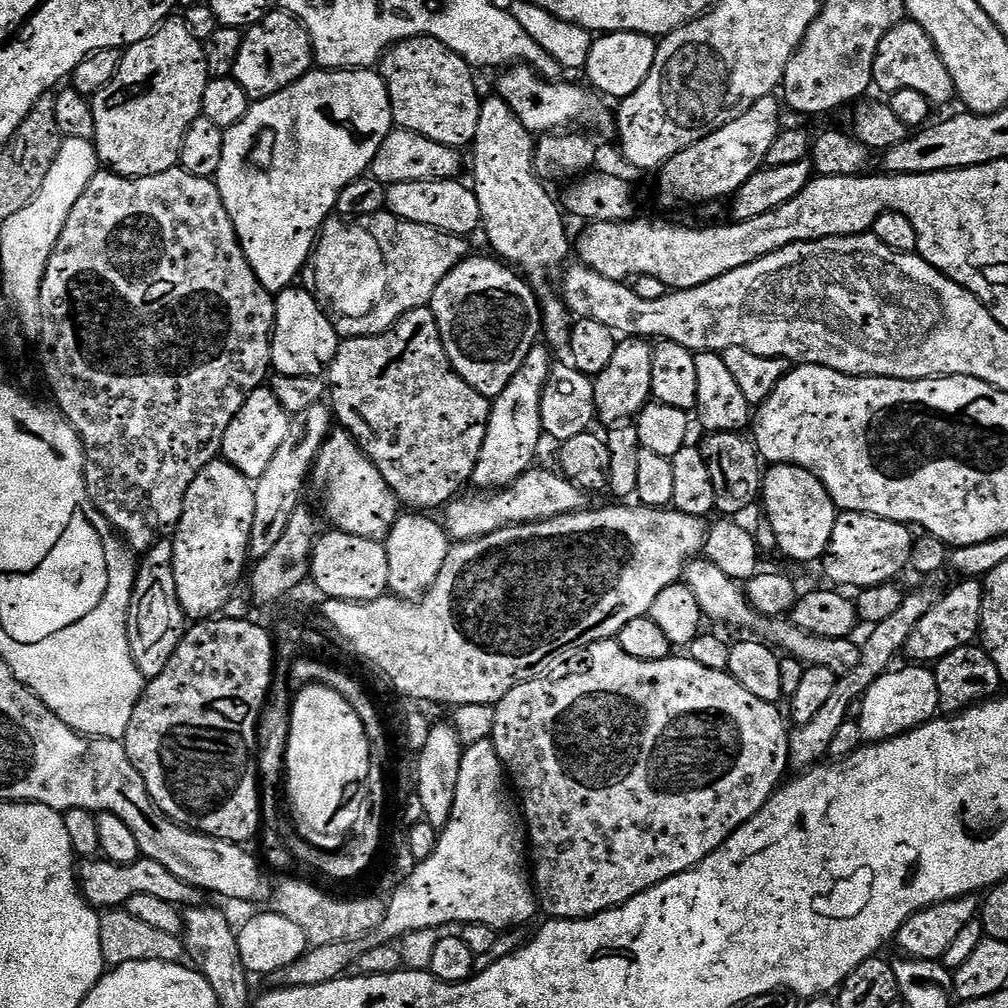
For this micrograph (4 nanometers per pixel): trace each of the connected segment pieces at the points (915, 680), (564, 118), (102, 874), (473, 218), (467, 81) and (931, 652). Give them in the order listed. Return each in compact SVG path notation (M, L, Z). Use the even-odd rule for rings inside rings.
M928 666L908 667L912 668L897 667L879 676L870 686L870 690L866 690L864 699L859 701L860 732L865 736L865 741L892 740L895 736L901 736L903 732L921 728L940 712L940 695L935 671Z
M527 63L505 67L499 74L501 76L496 80L495 91L528 132L556 134L571 129L568 128L571 124L593 124L604 132L613 131L613 113L604 109L605 101L591 87L583 83L567 84L568 80L564 78L559 81L545 80L539 71Z
M104 858L81 861L77 867L77 881L85 901L100 910L112 910L127 905L135 896L149 895L175 906L200 906L205 903L205 893L181 878L170 874L165 866L145 858L136 858L129 864L115 864Z
M459 179L438 182L398 182L387 185L387 211L400 220L409 220L425 230L450 232L461 238L471 237L471 232L481 227L480 207L475 191Z
M433 36L402 40L384 53L378 71L386 82L392 118L399 127L457 150L475 141L482 96L476 93L473 69L455 47Z
M964 578L959 582L961 584L954 585L945 596L941 595L930 606L930 610L926 610L922 618L918 618L918 626L914 626L914 630L908 635L908 641L904 644L903 655L912 659L909 661L943 660L945 656L959 652L960 649L977 639L984 601L984 586L976 578Z

